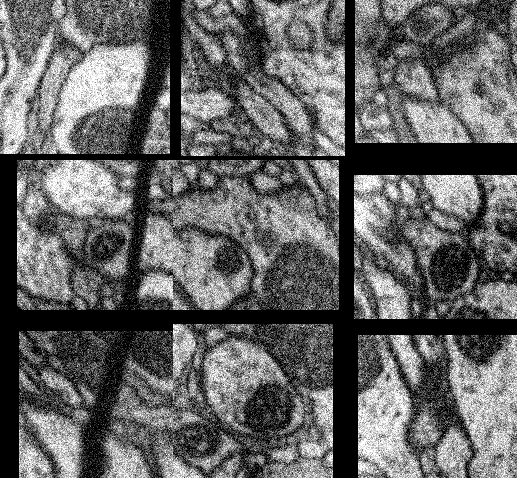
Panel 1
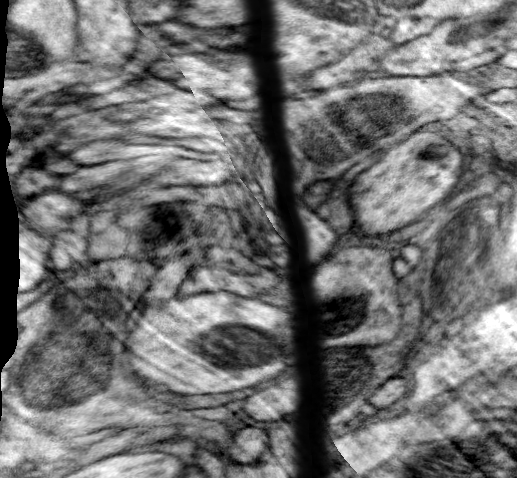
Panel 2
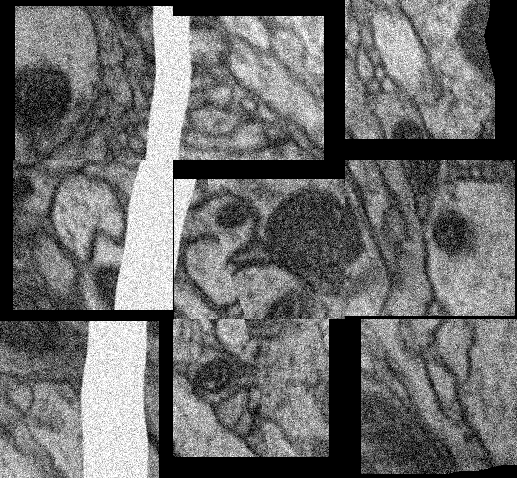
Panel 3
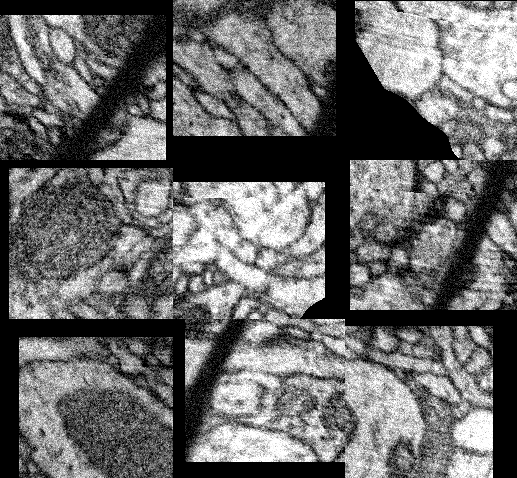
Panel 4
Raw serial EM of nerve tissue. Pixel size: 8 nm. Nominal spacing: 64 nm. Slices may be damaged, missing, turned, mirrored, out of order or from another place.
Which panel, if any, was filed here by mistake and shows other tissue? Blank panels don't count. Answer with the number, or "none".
4

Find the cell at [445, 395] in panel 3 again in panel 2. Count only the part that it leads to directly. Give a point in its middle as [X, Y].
[516, 59]

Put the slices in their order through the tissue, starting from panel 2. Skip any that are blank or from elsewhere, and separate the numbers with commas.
2, 1, 3

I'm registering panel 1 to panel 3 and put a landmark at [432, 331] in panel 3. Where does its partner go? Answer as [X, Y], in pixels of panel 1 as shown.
[432, 445]

